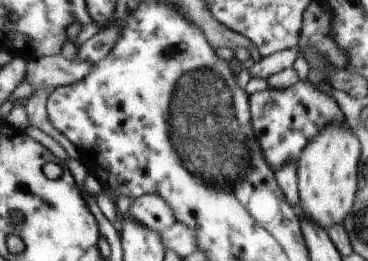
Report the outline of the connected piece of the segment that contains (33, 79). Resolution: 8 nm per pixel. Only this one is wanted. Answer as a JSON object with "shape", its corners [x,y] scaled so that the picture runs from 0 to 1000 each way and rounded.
{"shape":[[[166,211],[111,218],[79,230],[71,310],[92,345],[114,337],[152,341],[163,330],[196,326],[239,295],[255,264],[242,230],[185,226]]]}

